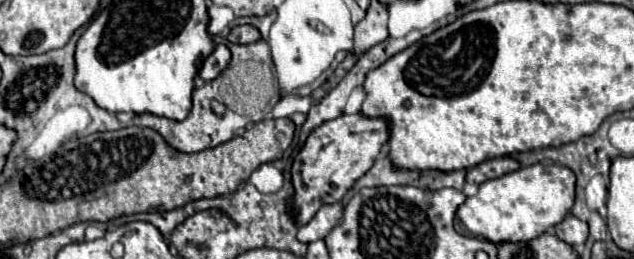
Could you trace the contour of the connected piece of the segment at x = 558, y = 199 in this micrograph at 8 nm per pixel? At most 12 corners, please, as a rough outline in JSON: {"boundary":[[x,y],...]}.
{"boundary":[[537,163],[457,211],[491,243],[531,241],[575,203],[575,173]]}

